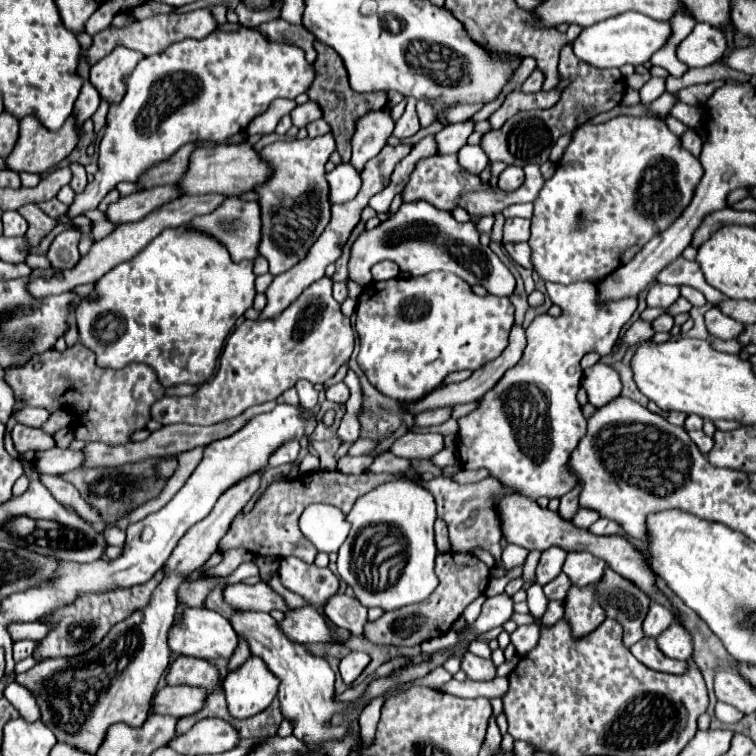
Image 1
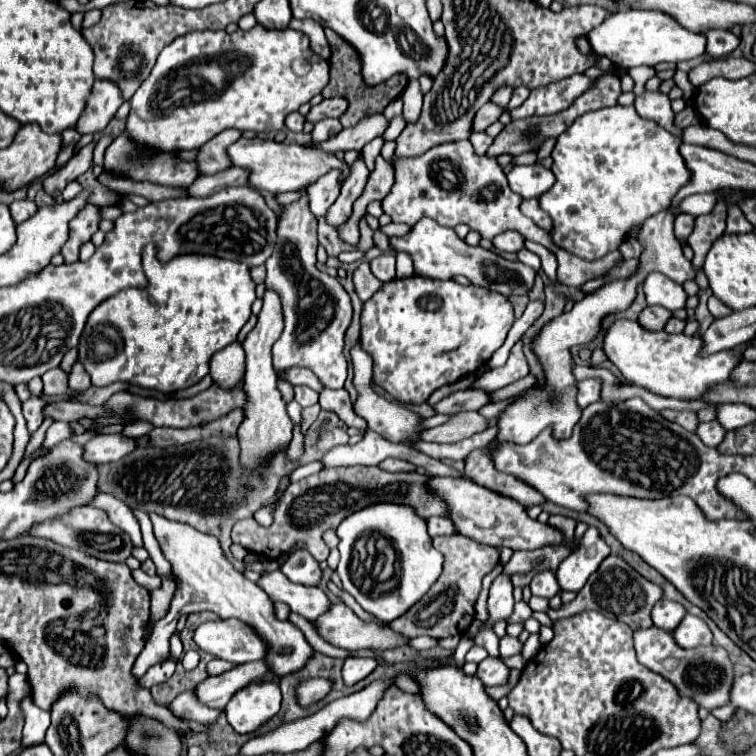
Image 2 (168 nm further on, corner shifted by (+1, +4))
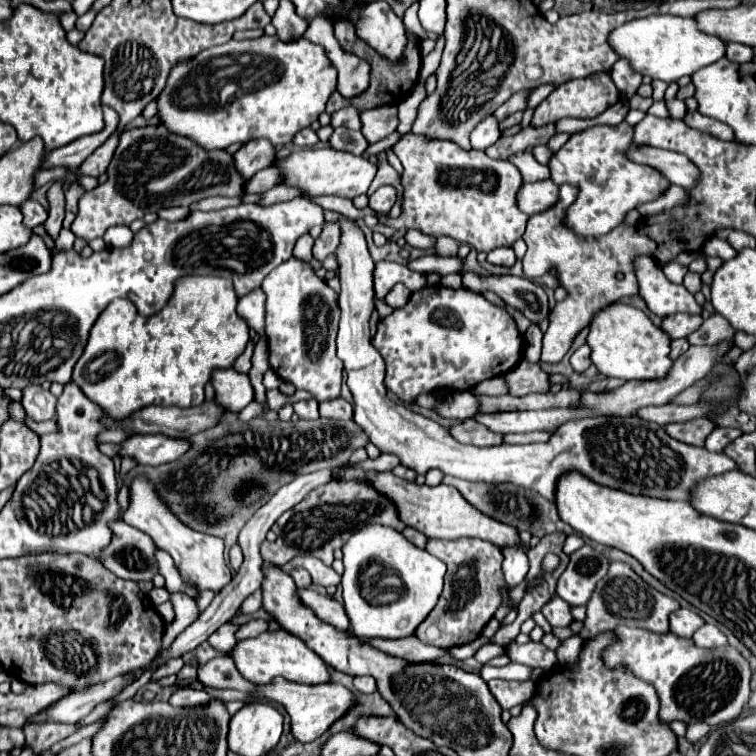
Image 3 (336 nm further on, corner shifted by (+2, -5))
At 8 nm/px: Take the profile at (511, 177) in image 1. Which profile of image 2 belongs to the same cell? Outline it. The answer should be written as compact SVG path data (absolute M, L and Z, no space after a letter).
M541 164L531 166L515 166L509 174L509 186L523 198L535 198L547 192L555 184L555 176L551 170L543 168Z

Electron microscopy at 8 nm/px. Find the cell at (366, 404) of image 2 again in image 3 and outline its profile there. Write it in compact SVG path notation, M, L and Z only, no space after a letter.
M324 211L326 221L336 221L340 219L342 223L342 241L336 249L338 255L338 277L340 277L340 309L342 309L342 319L340 319L340 331L338 331L338 357L344 363L344 371L348 375L348 387L354 397L354 421L356 425L366 433L366 437L384 453L394 453L400 457L402 465L414 469L416 473L426 475L428 469L442 469L446 475L468 479L468 481L484 481L484 483L512 483L524 489L532 489L540 493L548 501L556 501L556 485L558 479L564 473L578 471L586 475L590 481L610 487L610 489L620 489L632 495L646 495L646 497L656 497L656 499L670 499L670 501L692 501L692 489L706 477L714 477L732 469L738 469L738 465L726 457L724 453L710 453L704 447L688 445L682 441L672 439L664 427L654 425L650 421L644 421L640 417L588 417L582 421L568 421L566 425L560 425L552 437L546 443L528 443L528 445L496 445L496 447L474 447L474 445L462 445L454 441L448 433L448 429L440 427L436 421L426 419L394 401L388 399L386 387L384 387L384 361L382 355L374 349L370 343L370 327L368 319L374 309L374 287L372 287L372 269L374 261L368 253L366 239L356 223L350 223L344 215L336 211Z

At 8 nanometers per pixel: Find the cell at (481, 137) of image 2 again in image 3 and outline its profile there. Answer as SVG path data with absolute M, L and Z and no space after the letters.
M486 117L486 121L480 121L472 131L470 139L472 139L472 147L480 151L486 151L490 145L494 145L500 139L500 127L494 121L494 117Z

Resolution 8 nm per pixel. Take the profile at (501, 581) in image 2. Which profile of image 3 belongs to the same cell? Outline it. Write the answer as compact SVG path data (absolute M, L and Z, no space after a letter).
M504 549L502 553L504 553L504 563L502 563L504 581L508 587L514 587L522 583L528 573L526 549Z

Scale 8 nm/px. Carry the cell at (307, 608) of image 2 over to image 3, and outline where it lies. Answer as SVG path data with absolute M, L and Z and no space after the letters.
M298 589L298 599L300 599L300 603L304 607L312 609L314 615L320 621L324 621L324 623L328 623L328 625L332 625L332 627L336 627L340 631L346 631L350 627L348 617L346 617L346 613L342 609L342 603L334 601L332 597L328 597L328 595L324 597L324 595L320 595L320 593L312 591L312 589Z

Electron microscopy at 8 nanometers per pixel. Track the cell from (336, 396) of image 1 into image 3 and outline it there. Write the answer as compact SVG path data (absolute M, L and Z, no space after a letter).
M338 397L334 401L324 401L324 403L320 403L320 417L348 421L348 419L352 419L352 405L348 401L344 401L342 397Z

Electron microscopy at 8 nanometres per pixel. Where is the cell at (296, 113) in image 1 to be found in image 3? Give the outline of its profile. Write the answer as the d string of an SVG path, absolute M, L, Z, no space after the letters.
M348 105L348 107L332 113L330 125L332 125L334 129L336 129L336 127L348 127L348 129L356 129L356 131L358 131L358 129L360 129L360 115L358 115L358 111L356 111L352 105Z

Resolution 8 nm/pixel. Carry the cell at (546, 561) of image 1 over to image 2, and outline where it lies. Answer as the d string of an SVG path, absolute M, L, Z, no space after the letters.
M543 570L543 572L537 572L533 582L531 582L531 594L533 596L541 596L541 598L547 598L551 600L555 594L559 594L561 588L555 580L555 574L549 572L549 570Z

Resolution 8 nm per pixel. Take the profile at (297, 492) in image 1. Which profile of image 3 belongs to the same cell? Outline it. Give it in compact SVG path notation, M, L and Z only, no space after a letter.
M330 481L322 487L312 489L298 505L288 509L280 515L280 519L272 525L272 531L276 533L276 541L268 543L264 541L260 545L260 555L266 563L282 565L294 555L312 555L318 557L324 565L332 565L334 561L334 549L342 547L348 537L370 525L370 523L382 523L390 525L398 531L404 531L404 523L398 517L398 509L392 499L388 499L384 493L374 489L370 481Z

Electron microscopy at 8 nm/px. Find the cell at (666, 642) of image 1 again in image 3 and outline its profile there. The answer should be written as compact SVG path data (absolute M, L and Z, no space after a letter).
M702 625L694 635L692 635L694 645L704 647L704 649L712 649L712 647L720 647L726 645L726 637L722 635L722 631L714 625Z

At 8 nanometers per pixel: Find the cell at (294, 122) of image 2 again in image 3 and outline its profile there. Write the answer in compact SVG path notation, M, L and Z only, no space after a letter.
M306 127L306 129L302 129L302 131L298 131L294 135L294 141L292 143L298 145L298 147L312 147L312 145L318 143L318 137L316 137L316 133L312 129Z

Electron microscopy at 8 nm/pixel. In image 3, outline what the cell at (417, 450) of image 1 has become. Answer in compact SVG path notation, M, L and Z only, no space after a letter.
M474 417L464 419L460 423L454 423L448 431L456 441L476 445L476 447L488 447L488 445L502 443L502 435L492 433L490 429L486 429L486 425L478 423Z

